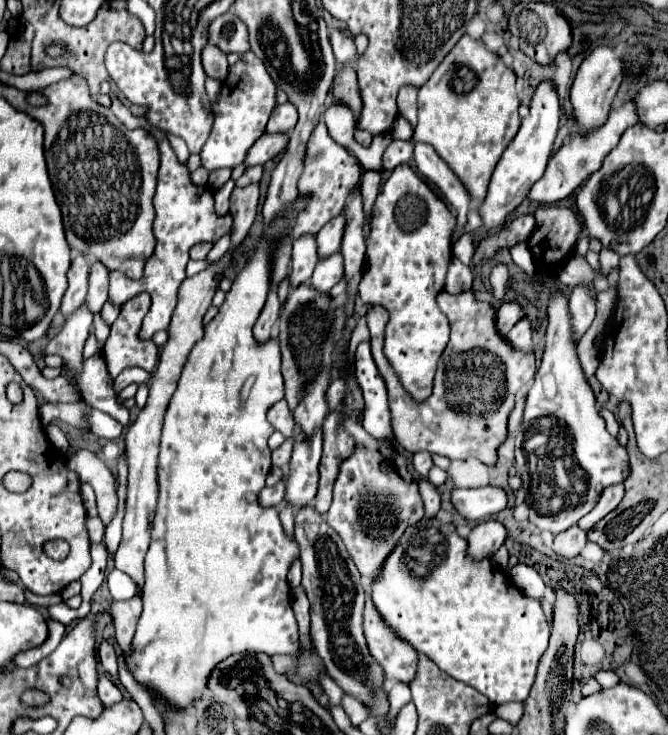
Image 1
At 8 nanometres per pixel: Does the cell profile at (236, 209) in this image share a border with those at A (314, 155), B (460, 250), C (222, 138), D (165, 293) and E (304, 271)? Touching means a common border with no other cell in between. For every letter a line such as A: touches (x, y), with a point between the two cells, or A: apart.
A: apart
B: apart
C: apart
D: touches (232, 218)
E: apart

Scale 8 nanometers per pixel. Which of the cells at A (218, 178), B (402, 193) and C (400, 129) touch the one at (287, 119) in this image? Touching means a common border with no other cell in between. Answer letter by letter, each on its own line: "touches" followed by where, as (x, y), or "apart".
A: apart
B: apart
C: apart

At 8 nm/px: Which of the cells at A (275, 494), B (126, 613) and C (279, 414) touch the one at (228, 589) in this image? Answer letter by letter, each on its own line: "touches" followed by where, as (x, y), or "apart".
A: touches (261, 504)
B: touches (135, 626)
C: touches (266, 413)

